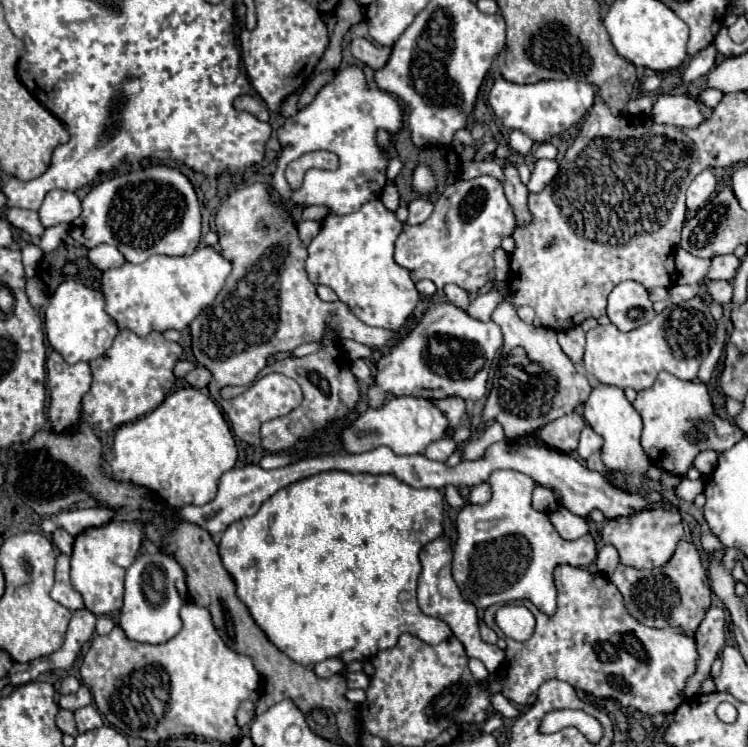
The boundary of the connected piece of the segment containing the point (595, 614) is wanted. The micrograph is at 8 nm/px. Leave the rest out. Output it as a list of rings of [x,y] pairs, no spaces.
[[[560,564],[554,572],[556,588],[558,588],[558,610],[552,618],[546,618],[532,602],[522,600],[520,604],[528,608],[536,618],[536,628],[532,638],[524,642],[516,642],[506,638],[506,662],[500,666],[500,676],[504,674],[504,690],[502,694],[520,706],[532,706],[536,702],[536,692],[540,684],[546,680],[562,680],[574,686],[576,690],[584,690],[596,698],[614,698],[622,706],[632,706],[644,714],[672,714],[686,698],[684,688],[692,672],[696,672],[696,660],[700,654],[696,652],[696,642],[692,636],[684,634],[678,628],[648,628],[634,620],[622,602],[618,588],[602,574],[592,574],[584,568],[576,568],[570,564]]]

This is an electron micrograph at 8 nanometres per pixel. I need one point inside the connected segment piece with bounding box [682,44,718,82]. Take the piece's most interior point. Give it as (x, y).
(703, 62)

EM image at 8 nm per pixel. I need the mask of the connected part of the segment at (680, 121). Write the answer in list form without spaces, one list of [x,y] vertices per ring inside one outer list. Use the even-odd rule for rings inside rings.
[[[662,94],[652,108],[652,120],[656,124],[674,124],[686,128],[698,128],[706,116],[702,104],[690,94]]]

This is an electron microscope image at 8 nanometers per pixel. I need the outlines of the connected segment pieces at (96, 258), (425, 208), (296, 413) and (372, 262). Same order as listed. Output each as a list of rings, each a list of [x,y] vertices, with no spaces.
[[[100,244],[96,248],[90,248],[88,250],[88,260],[100,272],[106,272],[106,270],[112,270],[112,268],[120,268],[126,262],[124,256],[120,254],[120,250],[116,246],[108,246],[108,244]]]
[[[420,196],[414,202],[410,202],[408,206],[410,216],[408,216],[408,224],[422,224],[424,220],[428,220],[428,216],[434,212],[434,204],[430,198]]]
[[[328,332],[326,348],[322,348],[314,354],[308,354],[304,358],[288,356],[288,358],[278,360],[272,366],[268,366],[266,372],[280,372],[280,374],[296,380],[304,392],[304,400],[296,410],[292,410],[284,418],[274,418],[274,420],[262,424],[260,438],[262,438],[264,450],[268,450],[268,452],[288,450],[300,438],[306,438],[306,436],[314,434],[318,428],[324,428],[328,422],[346,416],[356,406],[356,402],[360,398],[356,378],[350,372],[350,360],[342,354],[336,336],[330,332]]]
[[[370,200],[346,216],[328,216],[324,228],[308,246],[306,272],[310,282],[332,288],[364,324],[400,330],[420,300],[408,270],[394,262],[394,242],[400,232],[402,222],[380,200]]]

